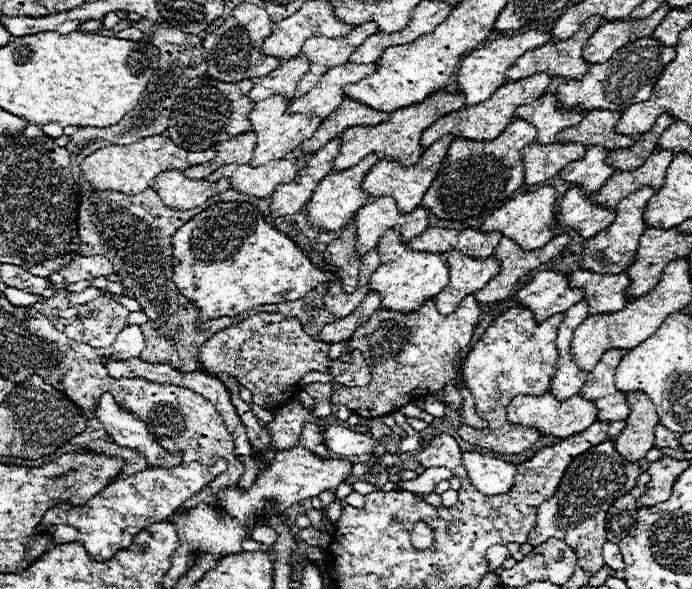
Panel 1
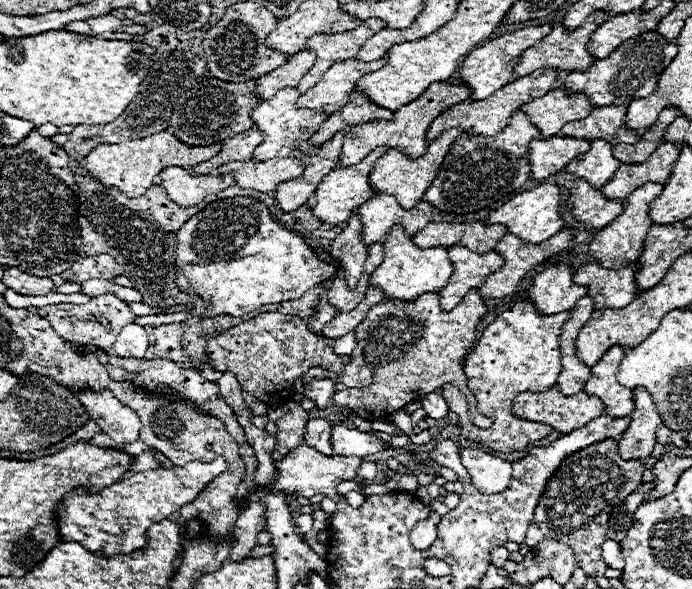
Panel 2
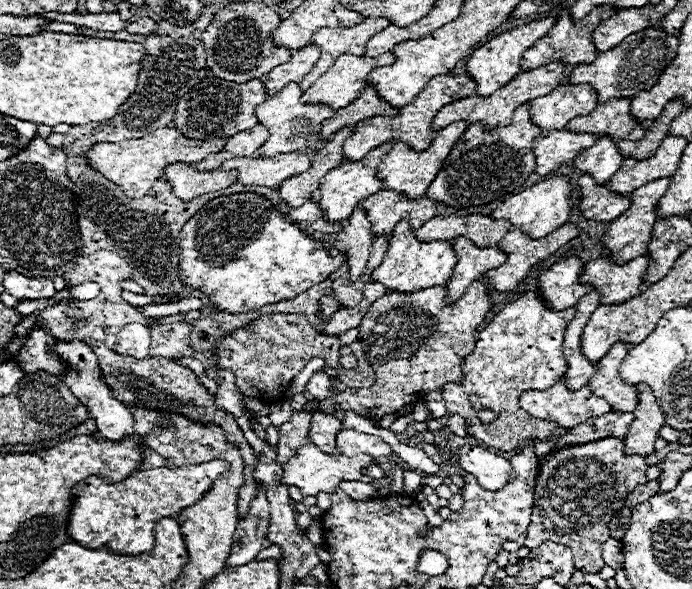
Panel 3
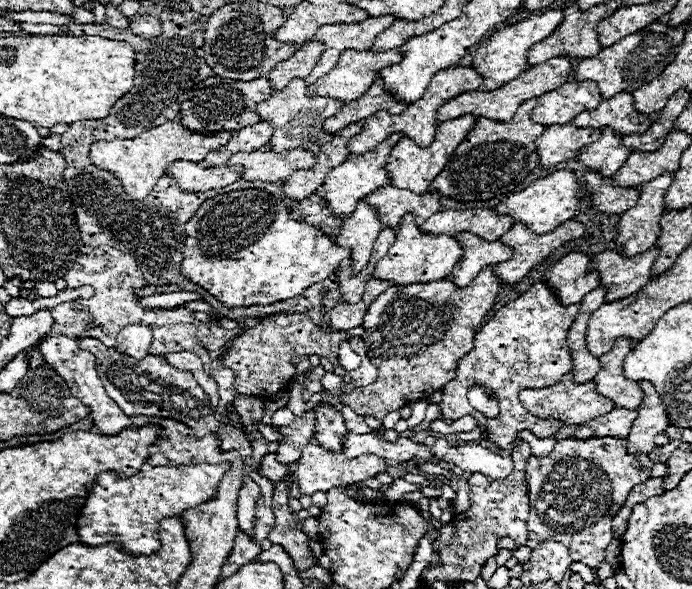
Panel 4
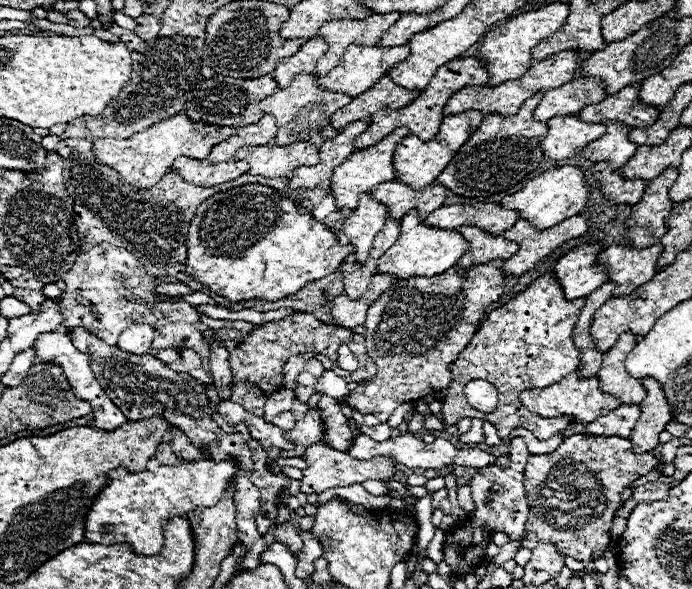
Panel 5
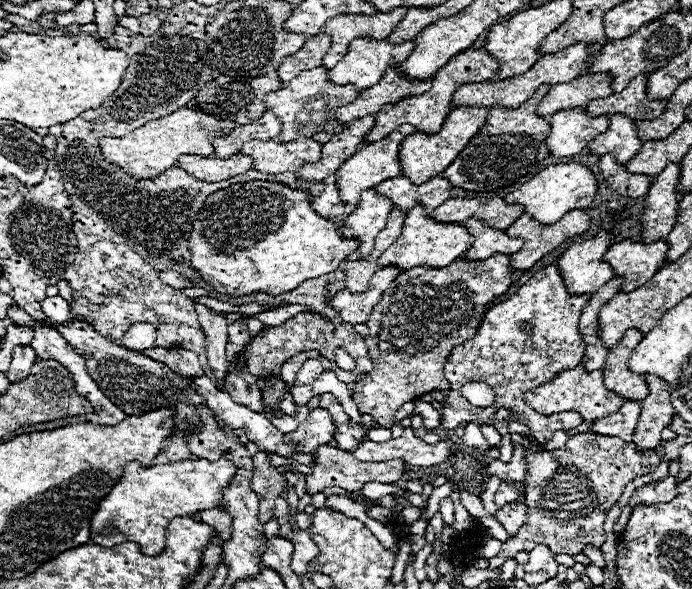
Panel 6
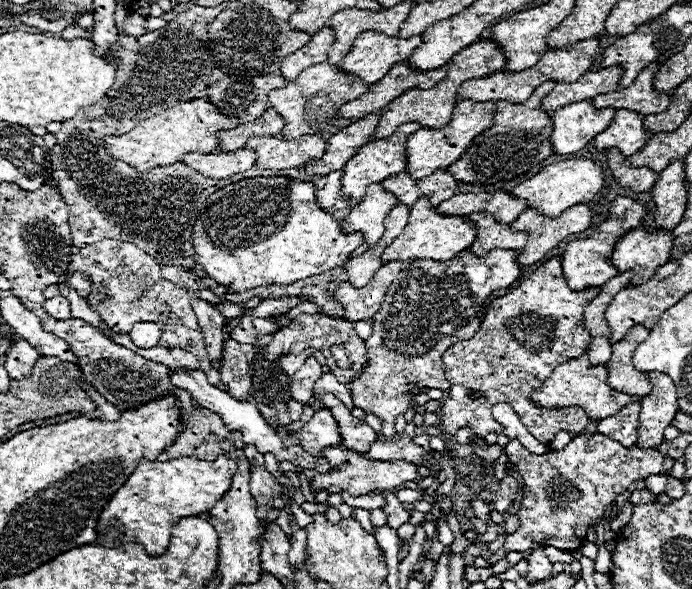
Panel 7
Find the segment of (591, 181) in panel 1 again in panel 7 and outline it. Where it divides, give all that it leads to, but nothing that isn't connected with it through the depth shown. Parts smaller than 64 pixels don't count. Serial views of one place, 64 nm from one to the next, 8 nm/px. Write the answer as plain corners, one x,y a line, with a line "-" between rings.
618,110
614,114
614,120
610,122
608,130
598,134
592,144
596,150
608,150
608,148
618,148
624,156
632,156
638,152
646,142
648,134
642,128
640,114
632,114
628,110

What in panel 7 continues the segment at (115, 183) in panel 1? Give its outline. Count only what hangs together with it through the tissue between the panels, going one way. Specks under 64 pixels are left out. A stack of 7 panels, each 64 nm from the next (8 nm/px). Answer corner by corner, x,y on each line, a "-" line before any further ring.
196,98
196,100
180,102
158,116
142,120
128,134
106,136
104,144
112,158
134,166
138,172
148,172
156,166
170,166
174,162
180,162
182,154
188,152
200,152
200,154
214,152
218,148
214,134
220,130
232,130
236,126
238,126
236,118
226,118
210,102
206,102
204,98

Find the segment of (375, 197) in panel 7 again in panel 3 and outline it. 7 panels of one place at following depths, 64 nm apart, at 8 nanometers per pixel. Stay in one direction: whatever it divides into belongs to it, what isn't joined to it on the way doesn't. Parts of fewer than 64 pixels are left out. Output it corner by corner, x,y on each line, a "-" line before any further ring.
356,208
350,214
348,224
336,236
334,248
346,254
346,264
348,264
350,280
356,282
364,274
366,262
370,258
370,248
372,248
370,222
366,220
366,214
364,214
362,208

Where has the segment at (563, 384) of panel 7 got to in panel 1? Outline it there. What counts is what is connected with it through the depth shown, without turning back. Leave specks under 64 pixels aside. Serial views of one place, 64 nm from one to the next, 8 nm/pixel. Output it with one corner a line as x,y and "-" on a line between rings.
546,392
544,396
516,396
510,402
510,406
506,408
508,422
526,426
526,428
536,428
542,436
554,436
554,438
562,438
562,440
592,426
596,422
596,416
598,416
598,410
594,408
594,404
590,400
572,396
566,402
558,402
550,392

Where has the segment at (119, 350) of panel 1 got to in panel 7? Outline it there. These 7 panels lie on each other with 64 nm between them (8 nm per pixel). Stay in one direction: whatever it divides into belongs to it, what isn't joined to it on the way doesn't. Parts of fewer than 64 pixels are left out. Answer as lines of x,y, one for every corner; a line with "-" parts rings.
136,322
128,334
130,334
130,340
138,348
154,348
154,346
158,346
158,338
160,338
160,324

